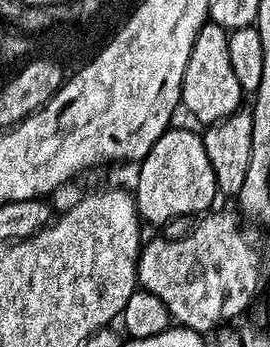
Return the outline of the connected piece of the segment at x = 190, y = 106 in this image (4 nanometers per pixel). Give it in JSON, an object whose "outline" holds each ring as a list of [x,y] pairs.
{"outline":[[[207,23],[200,27],[196,43],[192,43],[192,55],[188,55],[188,67],[184,67],[181,108],[202,121],[203,126],[215,125],[217,121],[231,117],[243,104],[244,94],[228,56],[229,38],[229,32],[219,25]]]}

